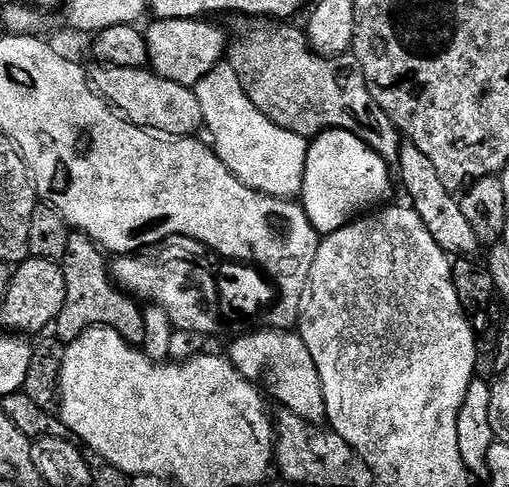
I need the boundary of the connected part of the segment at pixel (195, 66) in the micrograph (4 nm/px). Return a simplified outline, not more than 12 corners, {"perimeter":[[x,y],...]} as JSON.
{"perimeter":[[207,18],[150,21],[147,63],[186,88],[224,59]]}

